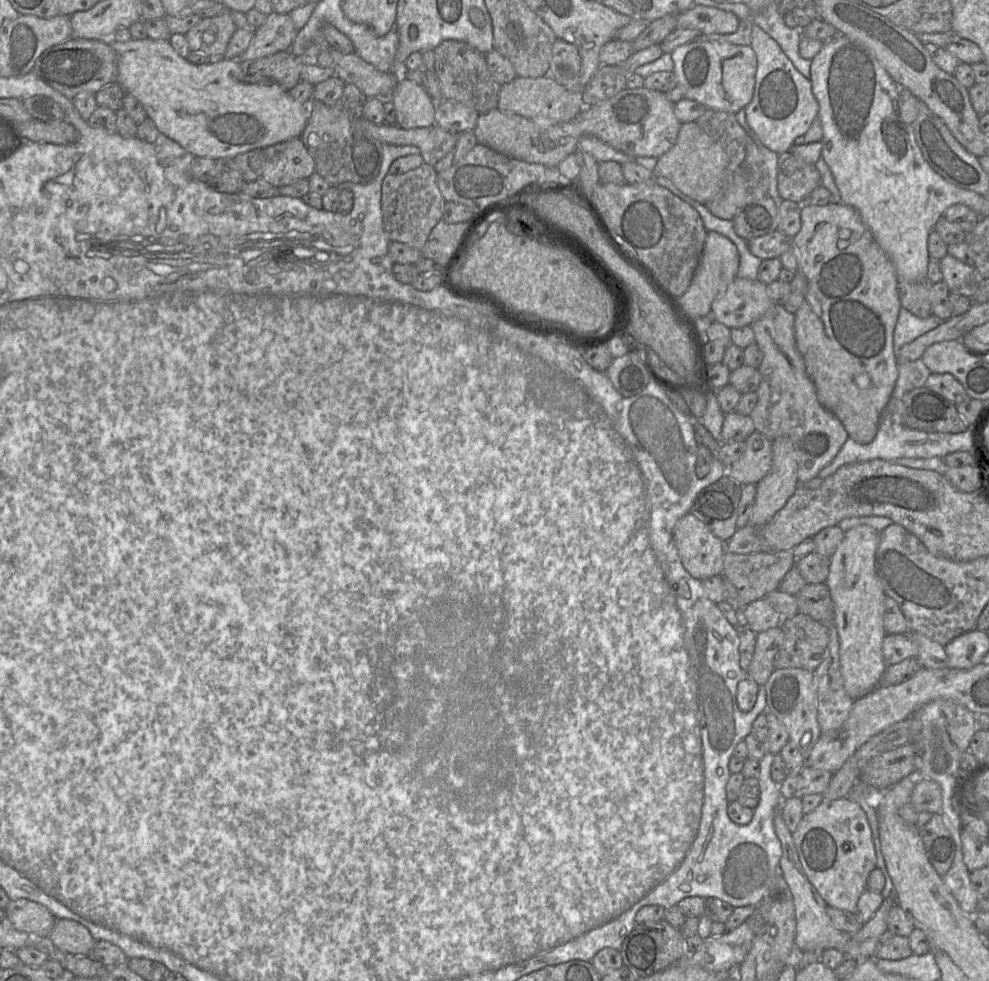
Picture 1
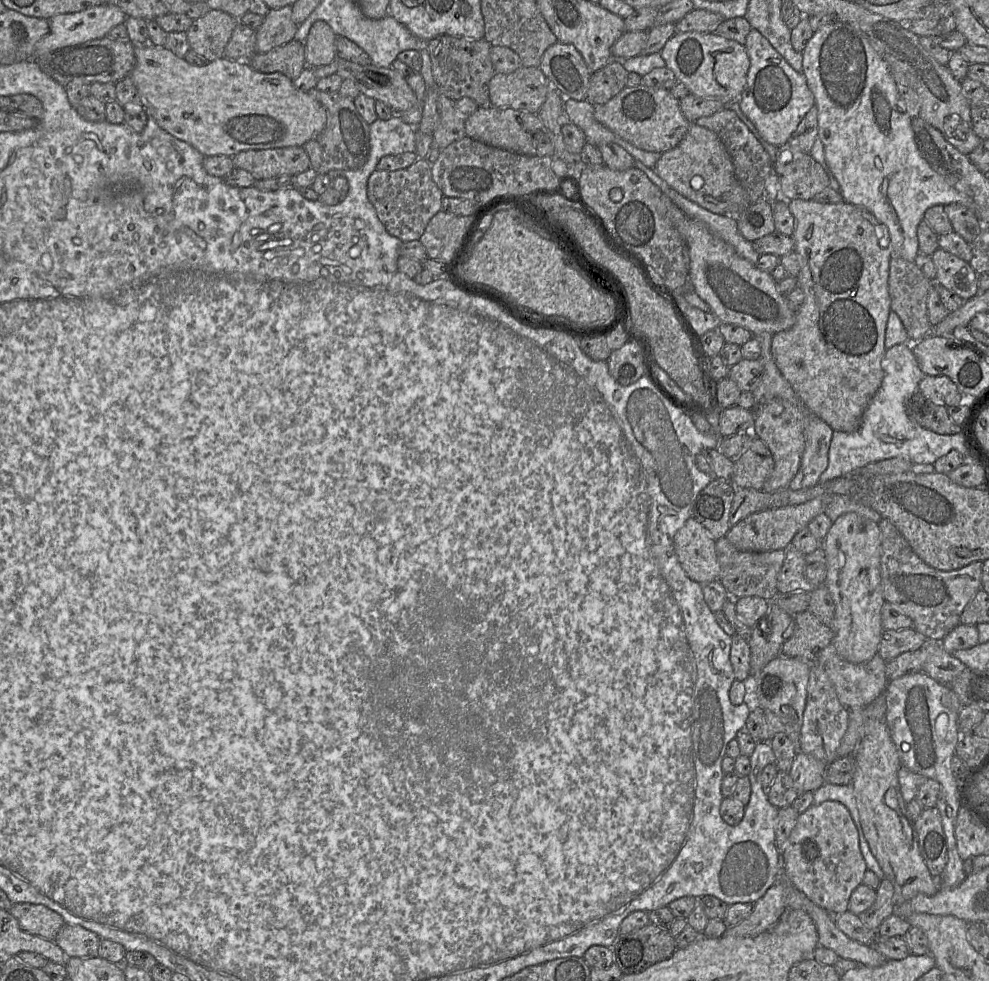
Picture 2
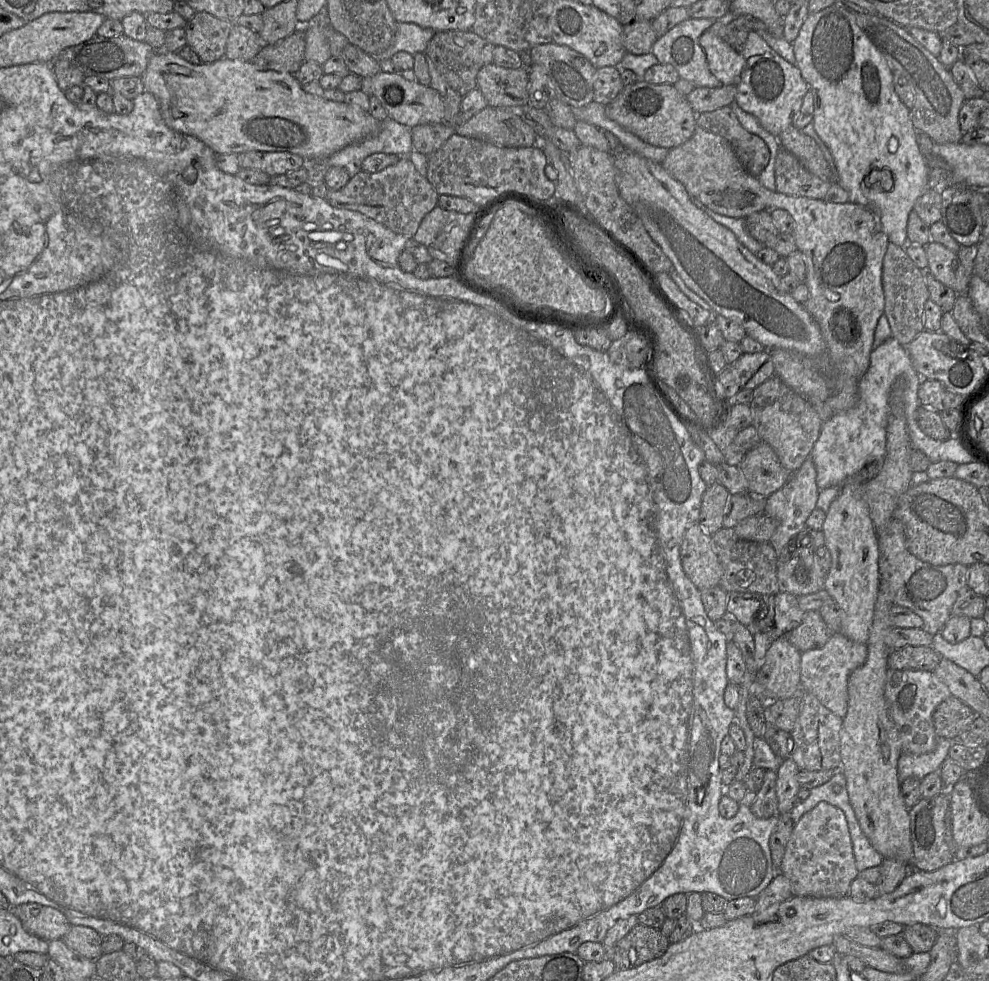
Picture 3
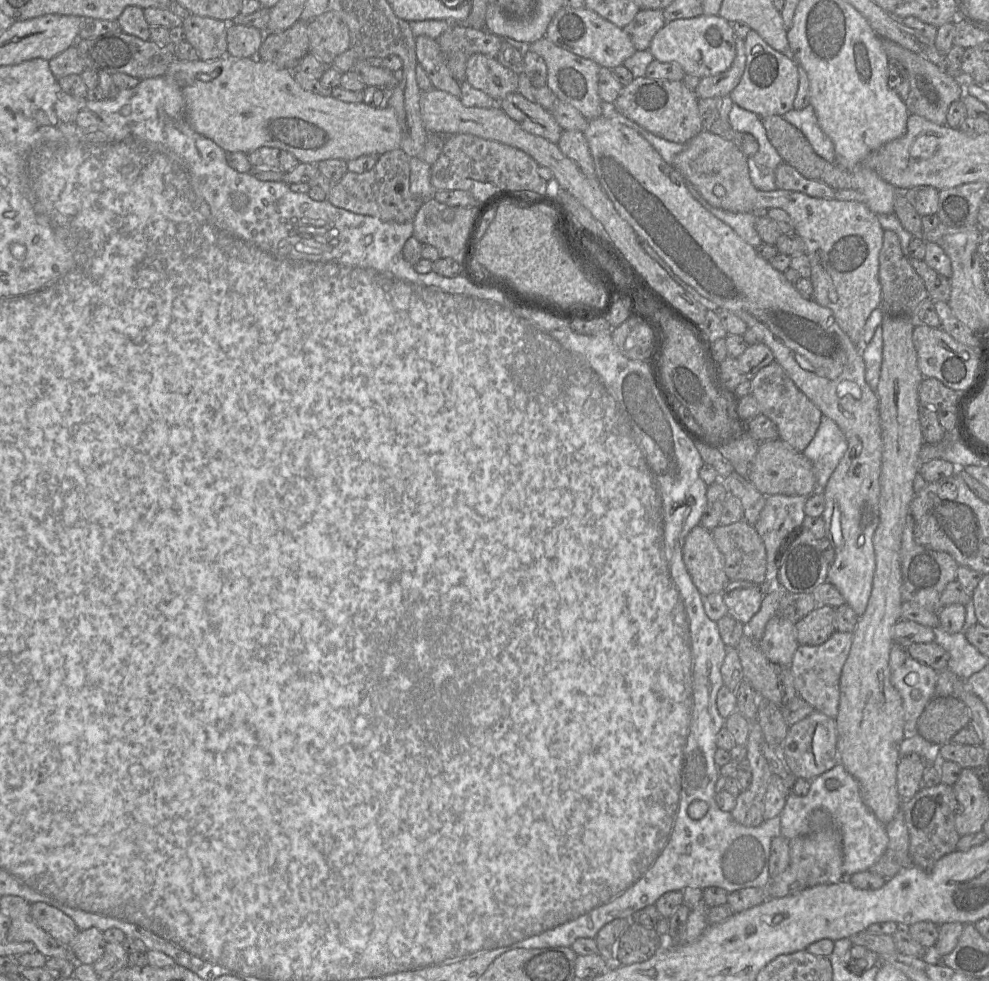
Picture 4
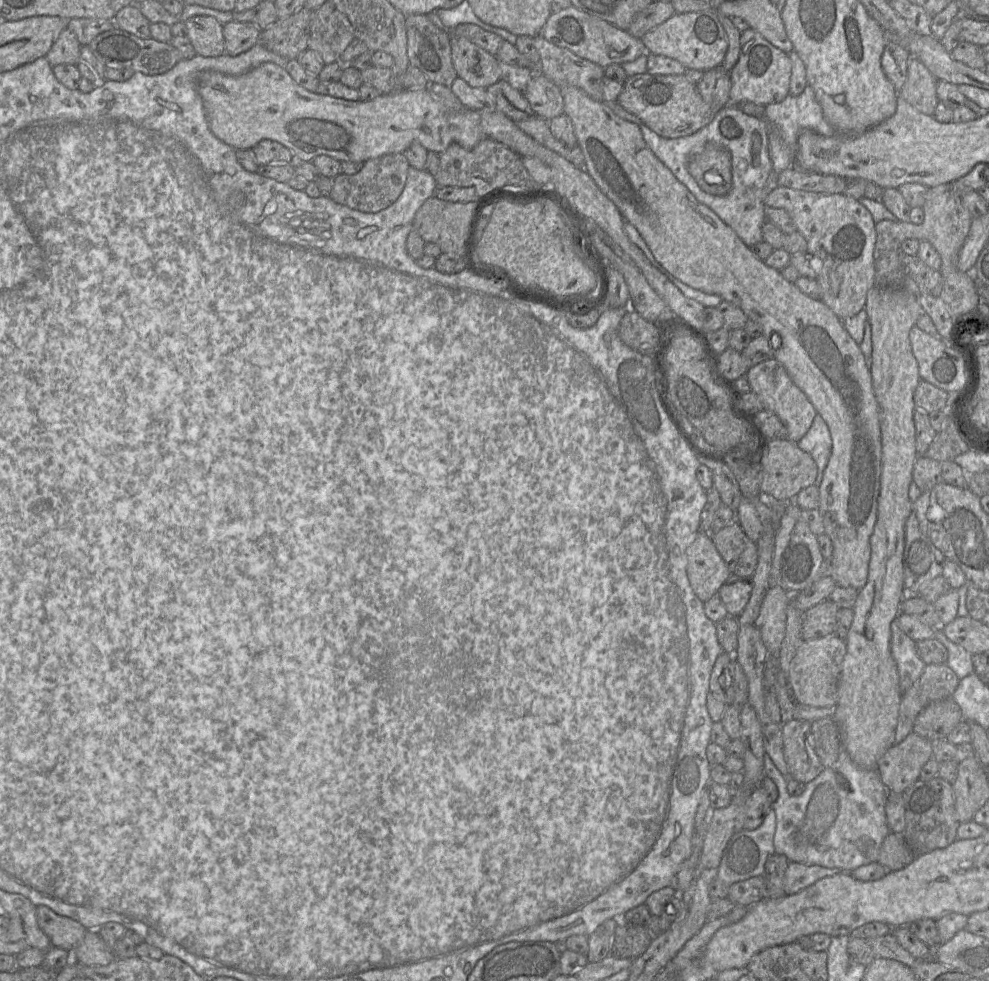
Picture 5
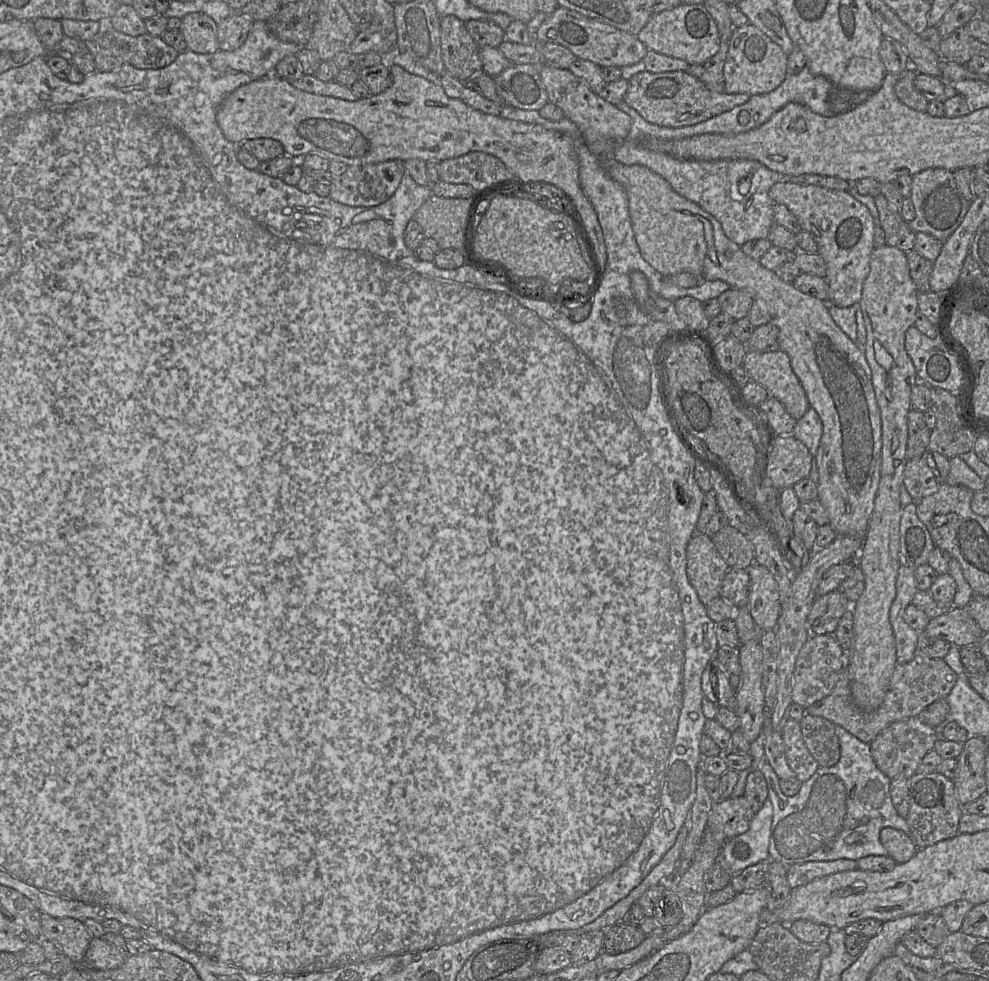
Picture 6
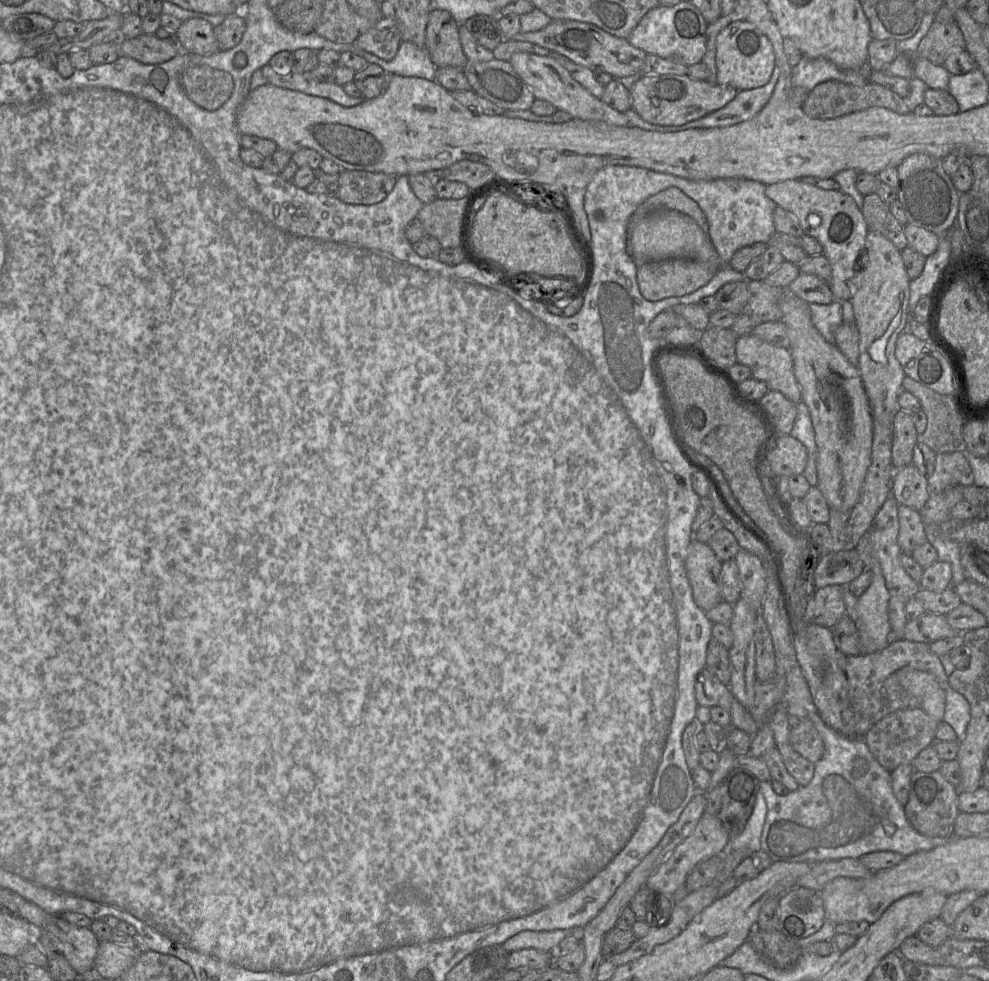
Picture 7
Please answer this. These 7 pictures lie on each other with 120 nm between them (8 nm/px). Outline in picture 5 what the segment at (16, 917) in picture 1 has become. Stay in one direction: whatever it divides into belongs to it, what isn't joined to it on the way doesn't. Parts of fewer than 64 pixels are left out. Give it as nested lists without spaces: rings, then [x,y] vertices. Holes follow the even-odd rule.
[[[37,906],[36,917],[39,927],[48,936],[51,945],[53,947],[63,948],[69,952],[72,952],[76,948],[87,932],[87,929],[78,921],[66,916],[58,915],[47,906]]]

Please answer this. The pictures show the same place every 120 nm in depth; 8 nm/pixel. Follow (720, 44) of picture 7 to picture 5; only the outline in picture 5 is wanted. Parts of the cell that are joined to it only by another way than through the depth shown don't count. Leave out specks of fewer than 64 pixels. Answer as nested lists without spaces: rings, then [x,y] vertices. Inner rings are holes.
[[[748,28],[740,34],[740,55],[729,72],[730,103],[752,102],[767,106],[783,101],[789,94],[791,62],[788,54],[773,46],[761,34]]]

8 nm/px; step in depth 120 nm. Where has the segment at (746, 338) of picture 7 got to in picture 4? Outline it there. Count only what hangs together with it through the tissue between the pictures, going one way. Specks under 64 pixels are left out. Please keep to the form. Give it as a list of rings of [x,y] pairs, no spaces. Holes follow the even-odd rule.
[[[776,361],[760,369],[751,380],[751,385],[760,413],[775,423],[778,438],[794,450],[803,452],[815,436],[822,412],[797,388]]]

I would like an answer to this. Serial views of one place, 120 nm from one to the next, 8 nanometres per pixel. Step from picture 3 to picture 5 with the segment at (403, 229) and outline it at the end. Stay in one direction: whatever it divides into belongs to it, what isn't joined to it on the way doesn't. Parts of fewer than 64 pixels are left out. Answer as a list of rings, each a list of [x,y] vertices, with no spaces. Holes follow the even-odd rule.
[[[403,153],[389,154],[364,162],[362,169],[353,175],[338,174],[333,178],[333,187],[329,197],[338,204],[365,213],[376,213],[392,205],[401,195],[410,165]]]

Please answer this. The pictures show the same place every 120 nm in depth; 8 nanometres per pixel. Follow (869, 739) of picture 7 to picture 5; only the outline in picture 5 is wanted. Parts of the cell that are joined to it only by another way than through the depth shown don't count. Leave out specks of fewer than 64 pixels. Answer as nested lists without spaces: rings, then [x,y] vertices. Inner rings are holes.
[[[911,731],[900,743],[892,745],[877,763],[879,776],[888,792],[903,793],[919,779],[923,765],[933,757],[933,743]]]

